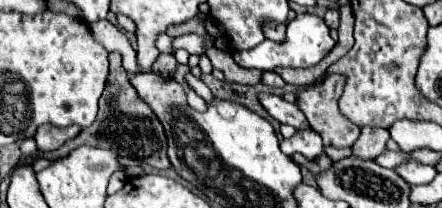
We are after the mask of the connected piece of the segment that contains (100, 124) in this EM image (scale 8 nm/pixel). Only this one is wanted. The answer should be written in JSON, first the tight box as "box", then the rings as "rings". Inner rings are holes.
{"box":[41,53,169,169],"rings":[[[111,53],[109,55],[109,77],[107,77],[107,85],[105,85],[105,93],[103,99],[99,103],[99,113],[97,119],[91,127],[85,127],[75,139],[71,139],[71,143],[65,143],[57,153],[41,153],[41,157],[45,159],[59,159],[69,155],[71,151],[83,147],[83,145],[91,145],[91,147],[101,147],[101,149],[109,149],[121,157],[129,157],[135,159],[139,163],[145,163],[153,169],[169,169],[169,157],[167,157],[167,137],[165,137],[165,129],[161,125],[161,121],[157,119],[157,115],[153,113],[153,109],[143,103],[135,91],[135,87],[131,85],[127,71],[121,65],[121,55],[119,53]],[[109,99],[115,99],[115,103],[109,103]]]}

